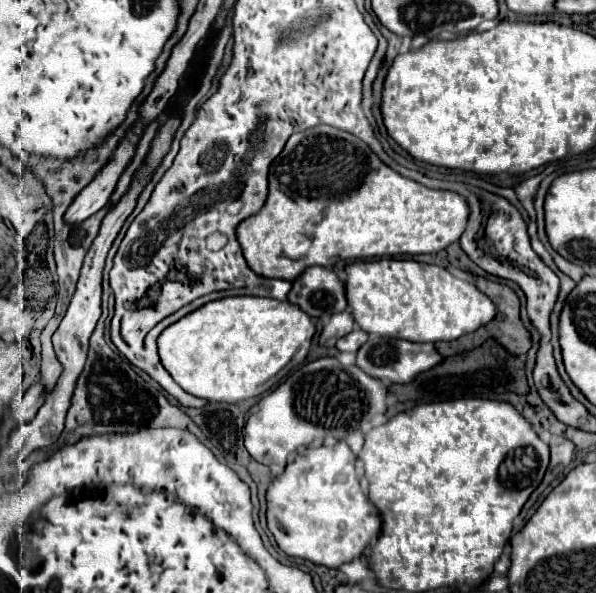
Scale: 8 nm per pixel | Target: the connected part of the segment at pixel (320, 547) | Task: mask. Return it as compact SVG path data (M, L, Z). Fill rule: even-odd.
M337 442L335 446L309 448L303 456L295 456L295 460L287 464L285 472L271 482L267 490L267 526L277 540L277 546L287 556L303 558L327 568L339 568L365 554L371 542L379 538L383 522L377 508L359 486L355 474L355 454L347 442Z

